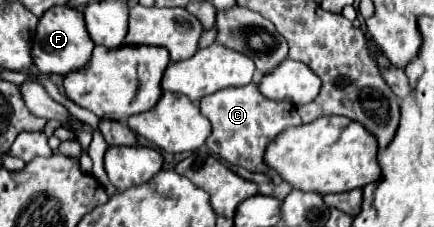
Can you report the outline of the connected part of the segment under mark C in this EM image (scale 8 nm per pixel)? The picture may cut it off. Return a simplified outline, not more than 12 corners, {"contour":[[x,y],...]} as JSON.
{"contour":[[256,85],[200,101],[206,147],[230,165],[266,171],[266,145],[300,125],[296,107]]}

